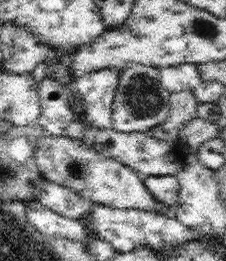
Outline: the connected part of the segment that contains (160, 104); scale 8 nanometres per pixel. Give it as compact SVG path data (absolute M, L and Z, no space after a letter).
M131 64L124 69L118 83L112 113L112 128L124 133L149 134L150 131L173 121L171 93L162 85L158 67Z

